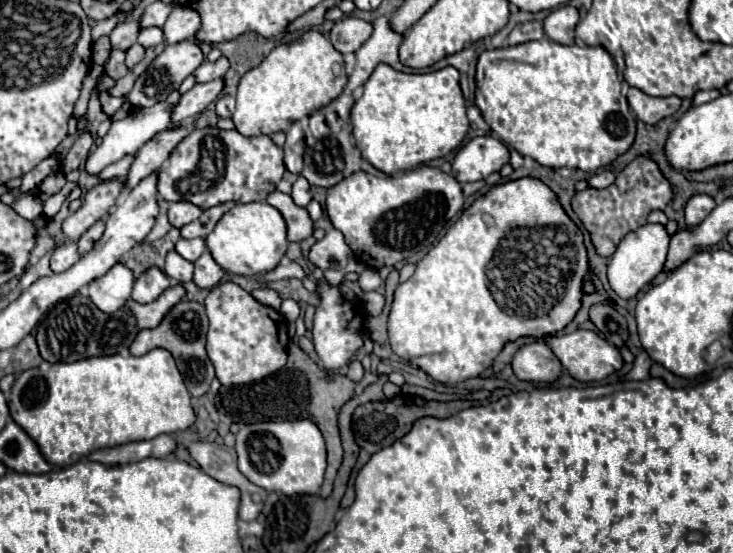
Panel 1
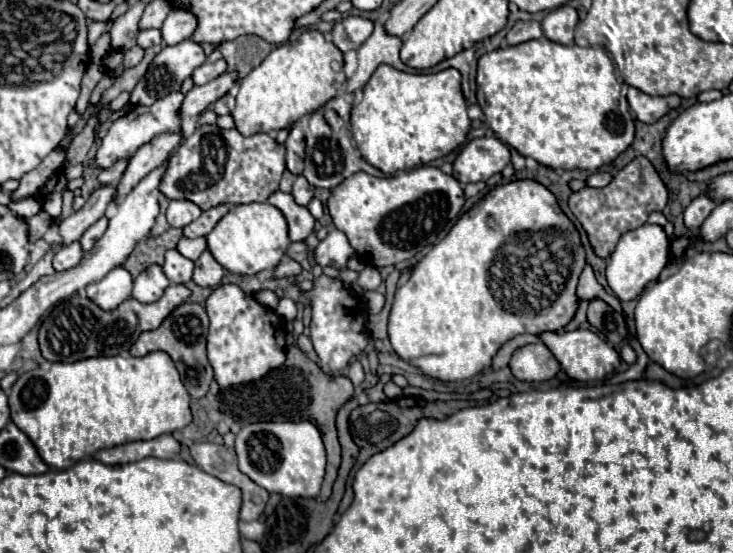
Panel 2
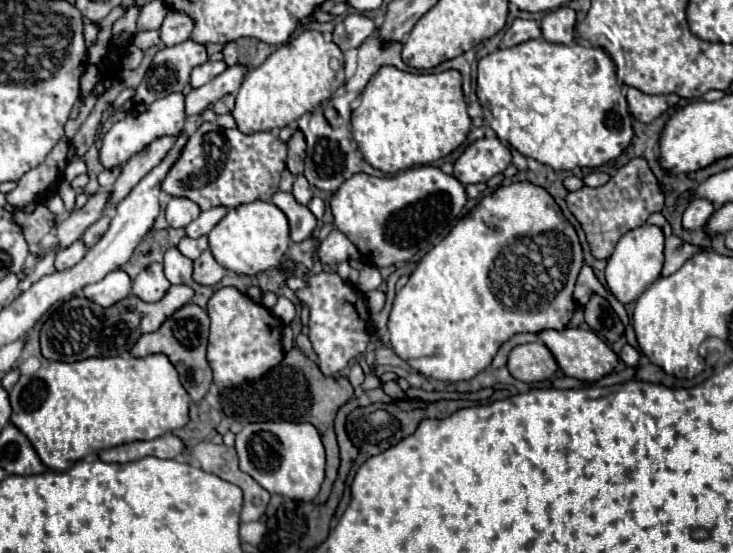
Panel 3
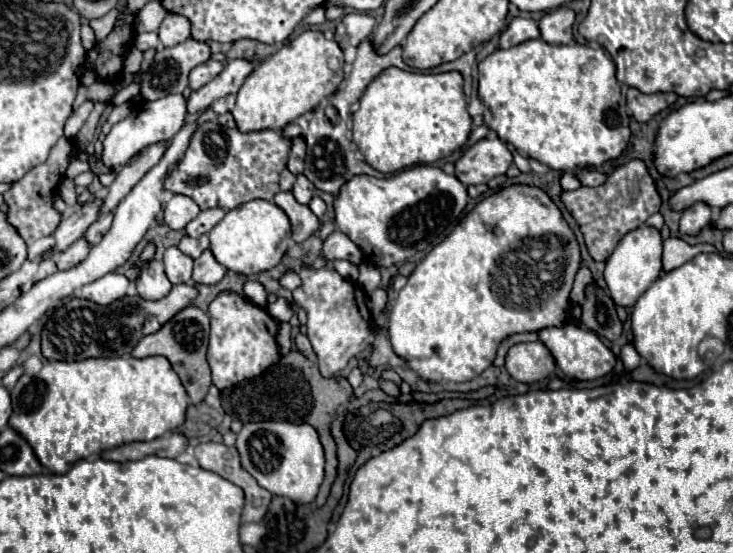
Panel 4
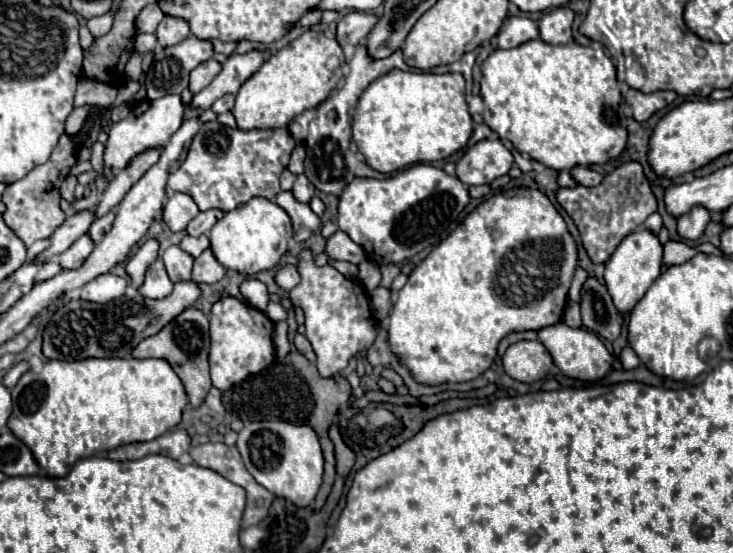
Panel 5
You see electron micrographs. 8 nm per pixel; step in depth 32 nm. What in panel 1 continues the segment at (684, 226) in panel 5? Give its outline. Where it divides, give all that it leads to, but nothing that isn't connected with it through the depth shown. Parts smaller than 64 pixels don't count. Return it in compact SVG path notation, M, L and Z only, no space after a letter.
M694 194L688 202L686 202L686 224L688 226L696 226L700 224L712 210L714 210L716 202L710 194Z

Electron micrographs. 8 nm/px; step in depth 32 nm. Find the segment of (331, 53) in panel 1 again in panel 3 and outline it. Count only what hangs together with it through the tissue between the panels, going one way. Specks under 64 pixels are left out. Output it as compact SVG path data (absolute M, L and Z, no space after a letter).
M304 30L296 40L282 44L258 68L250 70L236 96L232 116L242 134L274 132L312 112L334 96L344 84L344 56L334 42L326 42L318 30Z

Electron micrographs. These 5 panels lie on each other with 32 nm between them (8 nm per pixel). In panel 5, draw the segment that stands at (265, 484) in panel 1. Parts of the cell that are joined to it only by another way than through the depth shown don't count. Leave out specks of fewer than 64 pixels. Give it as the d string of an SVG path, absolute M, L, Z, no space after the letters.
M248 422L238 432L236 448L244 460L246 470L260 486L274 496L288 498L296 506L310 506L318 494L324 472L324 458L318 436L310 426L296 426L290 422Z

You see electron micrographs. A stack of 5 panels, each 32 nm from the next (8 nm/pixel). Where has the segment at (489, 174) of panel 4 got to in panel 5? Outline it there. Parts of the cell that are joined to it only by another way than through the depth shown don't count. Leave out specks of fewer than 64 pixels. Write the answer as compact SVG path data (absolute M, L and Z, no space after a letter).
M480 140L456 162L456 176L466 184L490 184L494 178L504 176L514 158L500 140Z

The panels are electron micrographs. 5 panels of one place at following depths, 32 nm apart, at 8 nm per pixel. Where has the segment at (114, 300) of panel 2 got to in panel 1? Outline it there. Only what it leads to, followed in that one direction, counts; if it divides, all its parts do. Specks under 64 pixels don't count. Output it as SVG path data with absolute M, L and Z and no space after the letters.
M120 260L104 276L88 284L88 296L102 312L112 314L130 300L132 286L134 272Z

